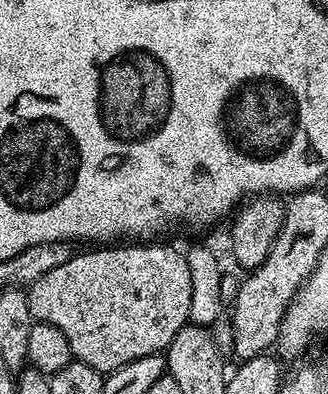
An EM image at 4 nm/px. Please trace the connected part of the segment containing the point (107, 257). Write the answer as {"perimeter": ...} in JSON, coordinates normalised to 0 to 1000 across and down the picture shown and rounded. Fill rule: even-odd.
{"perimeter":[[[421,614],[412,617],[421,619],[412,629],[384,629],[396,624],[299,624],[284,635],[262,635],[274,640],[244,642],[241,637],[213,660],[195,665],[192,673],[149,685],[146,693],[134,695],[128,706],[85,731],[95,797],[107,815],[122,822],[171,827],[171,838],[186,838],[195,858],[207,858],[216,906],[280,929],[293,942],[314,949],[351,944],[366,929],[390,929],[390,919],[415,919],[415,909],[503,896],[506,886],[518,881],[524,858],[537,858],[543,840],[567,830],[576,815],[576,777],[582,774],[585,744],[582,698],[573,685],[573,665],[552,637],[543,642],[530,629],[503,629],[494,619],[470,617],[482,614]]]}

